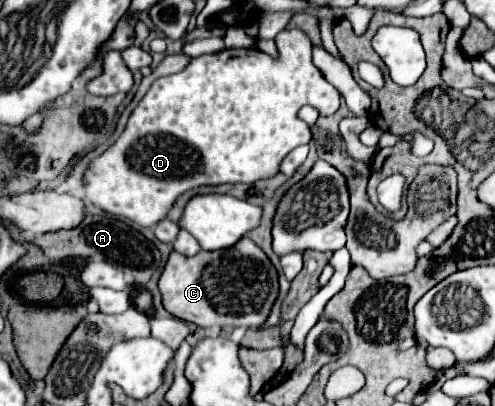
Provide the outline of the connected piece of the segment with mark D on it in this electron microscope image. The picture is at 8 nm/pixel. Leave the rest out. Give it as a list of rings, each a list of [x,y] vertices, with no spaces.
[[[286,29],[282,33],[278,33],[276,37],[276,45],[278,45],[278,51],[280,51],[280,57],[278,61],[272,59],[270,55],[258,51],[258,49],[224,49],[220,53],[214,53],[214,55],[202,55],[202,57],[194,57],[190,59],[188,67],[176,75],[168,75],[168,77],[160,77],[152,83],[150,91],[144,95],[144,99],[138,103],[138,107],[132,111],[130,119],[128,119],[128,125],[124,129],[124,133],[120,135],[120,139],[104,153],[100,155],[98,159],[94,159],[90,163],[90,169],[86,171],[86,185],[84,185],[84,191],[86,191],[86,199],[90,203],[96,203],[100,205],[104,211],[108,213],[114,213],[114,215],[120,215],[120,217],[128,217],[132,221],[136,221],[138,225],[142,227],[154,227],[156,223],[160,223],[162,219],[168,217],[170,209],[174,207],[176,199],[190,191],[190,189],[198,189],[198,187],[206,187],[206,185],[224,185],[224,183],[242,183],[242,181],[260,181],[260,179],[270,179],[274,177],[276,173],[280,173],[280,163],[282,159],[292,151],[296,149],[298,145],[308,145],[310,143],[310,127],[298,119],[298,111],[304,107],[304,105],[314,105],[320,115],[330,115],[334,113],[338,107],[340,107],[340,93],[336,91],[336,87],[332,87],[330,83],[326,83],[326,79],[322,77],[322,73],[312,65],[312,43],[308,39],[306,33],[302,33],[300,29]]]

